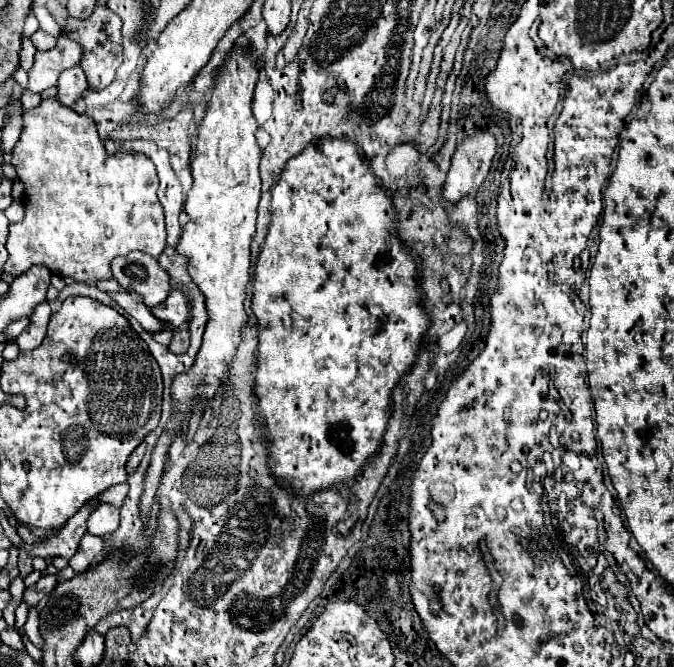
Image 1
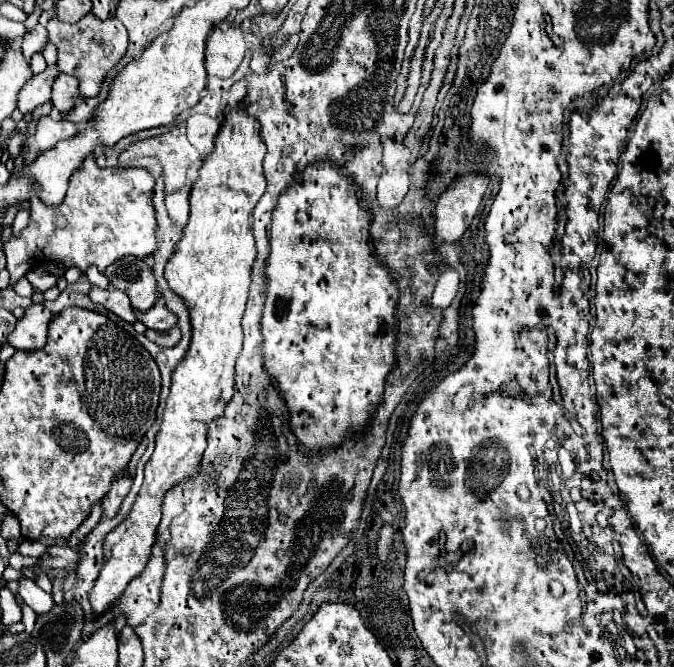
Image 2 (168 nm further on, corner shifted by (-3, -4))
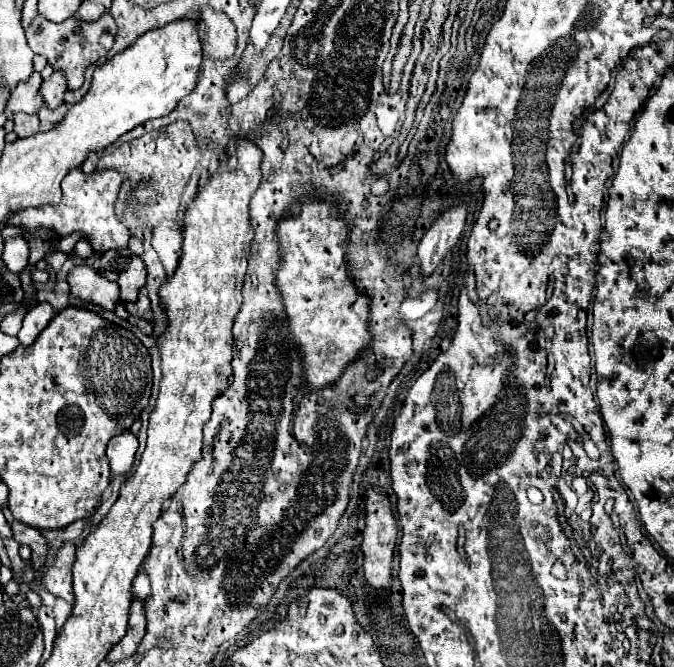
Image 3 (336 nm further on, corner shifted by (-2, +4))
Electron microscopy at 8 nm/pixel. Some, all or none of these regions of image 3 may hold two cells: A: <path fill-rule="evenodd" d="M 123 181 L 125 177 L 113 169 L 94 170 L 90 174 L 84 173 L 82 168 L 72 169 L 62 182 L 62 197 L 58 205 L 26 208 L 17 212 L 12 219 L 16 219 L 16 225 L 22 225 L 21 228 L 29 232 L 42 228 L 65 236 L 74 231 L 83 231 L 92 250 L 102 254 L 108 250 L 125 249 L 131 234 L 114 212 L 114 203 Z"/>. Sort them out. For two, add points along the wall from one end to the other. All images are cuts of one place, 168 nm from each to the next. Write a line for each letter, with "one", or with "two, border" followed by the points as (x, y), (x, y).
A: one

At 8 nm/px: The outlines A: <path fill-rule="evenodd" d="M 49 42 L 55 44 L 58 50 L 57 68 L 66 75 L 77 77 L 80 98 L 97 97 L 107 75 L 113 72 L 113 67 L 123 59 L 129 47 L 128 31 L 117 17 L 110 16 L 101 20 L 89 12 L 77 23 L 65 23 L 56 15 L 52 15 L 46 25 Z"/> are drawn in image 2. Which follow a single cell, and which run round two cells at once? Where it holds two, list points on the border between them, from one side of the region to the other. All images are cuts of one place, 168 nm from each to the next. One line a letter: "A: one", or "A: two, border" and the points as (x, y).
A: one

